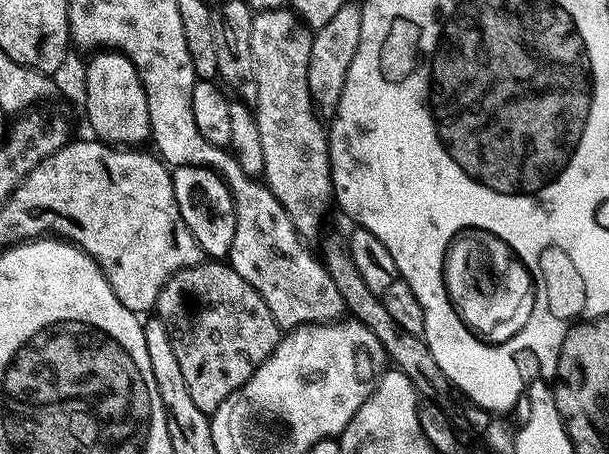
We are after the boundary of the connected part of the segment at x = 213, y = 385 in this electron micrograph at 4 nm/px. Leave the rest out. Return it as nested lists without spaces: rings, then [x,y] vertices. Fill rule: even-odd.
[[[203,262],[191,268],[181,268],[168,278],[168,282],[160,290],[156,312],[160,319],[166,323],[166,329],[172,342],[172,350],[176,350],[176,362],[180,362],[180,370],[184,373],[184,382],[188,382],[188,394],[192,394],[192,402],[196,402],[196,406],[200,406],[200,410],[207,414],[217,413],[218,403],[226,400],[228,394],[232,394],[240,386],[244,386],[248,382],[248,378],[252,378],[254,371],[269,358],[272,350],[276,350],[280,339],[280,329],[276,318],[272,318],[272,310],[268,310],[268,302],[264,302],[264,298],[260,298],[256,289],[248,286],[248,282],[244,282],[240,278],[240,274],[236,274],[236,270],[226,262]]]

